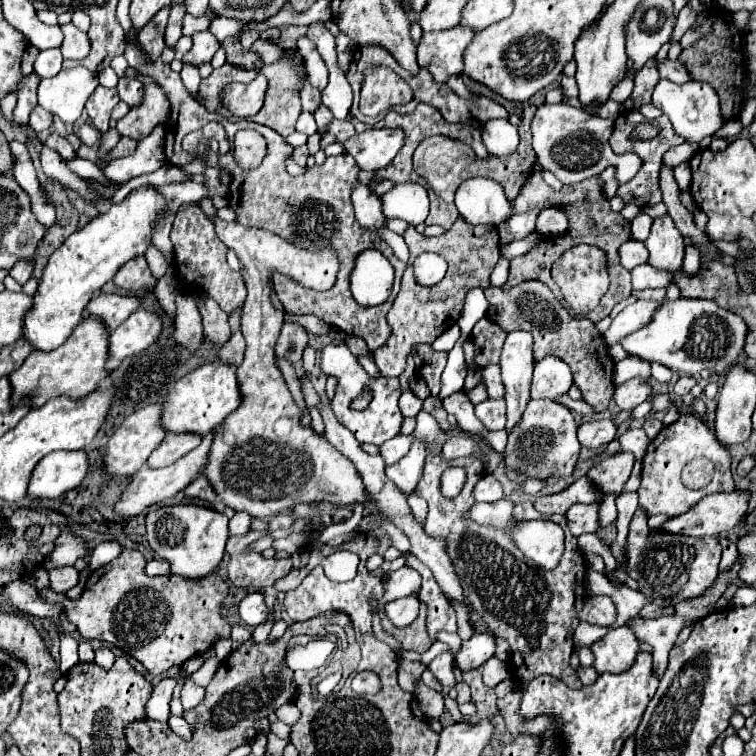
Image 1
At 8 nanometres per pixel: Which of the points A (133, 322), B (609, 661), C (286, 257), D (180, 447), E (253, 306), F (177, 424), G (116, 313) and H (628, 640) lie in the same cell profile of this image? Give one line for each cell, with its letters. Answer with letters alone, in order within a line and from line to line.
A
B H
C E
D
F
G

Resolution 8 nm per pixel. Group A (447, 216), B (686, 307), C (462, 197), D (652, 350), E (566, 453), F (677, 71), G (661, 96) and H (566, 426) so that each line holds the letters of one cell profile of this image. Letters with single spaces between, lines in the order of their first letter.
A
B D
C
E H
F
G

